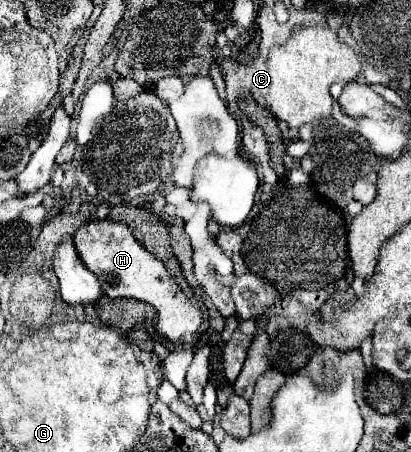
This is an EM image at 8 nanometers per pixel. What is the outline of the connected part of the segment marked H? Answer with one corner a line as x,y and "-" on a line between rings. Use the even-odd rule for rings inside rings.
92,220
80,226
74,234
74,244
86,268
94,272
100,286
108,298
136,298
152,304
158,312
158,332
168,340
184,340
198,332
202,324
200,304
210,302
208,298
198,300
194,292
202,288
192,288
192,284
178,284
166,270
164,262
152,256
134,236
124,222
112,220

